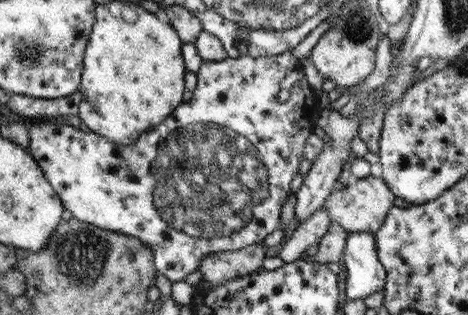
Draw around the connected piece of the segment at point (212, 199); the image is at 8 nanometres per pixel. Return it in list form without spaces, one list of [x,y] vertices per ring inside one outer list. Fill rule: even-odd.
[[[291,51],[276,56],[253,57],[244,52],[239,58],[225,58],[219,62],[203,61],[197,72],[197,88],[193,97],[185,104],[180,104],[172,114],[158,127],[144,132],[135,143],[131,145],[119,145],[109,140],[100,133],[83,130],[73,124],[45,123],[41,121],[37,125],[28,128],[30,136],[29,152],[40,163],[52,187],[60,195],[64,209],[69,210],[72,218],[87,222],[89,225],[111,230],[113,232],[125,233],[127,236],[135,236],[152,248],[155,256],[157,272],[164,274],[172,283],[184,280],[188,274],[199,268],[199,262],[205,256],[216,252],[241,250],[249,245],[259,244],[263,239],[276,229],[279,229],[279,214],[281,206],[289,198],[289,186],[297,176],[303,148],[307,138],[311,136],[316,127],[316,119],[325,107],[327,99],[325,96],[315,96],[311,86],[305,80],[305,72],[301,68],[301,62],[293,56]]]

